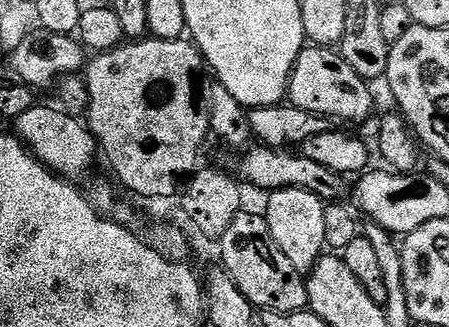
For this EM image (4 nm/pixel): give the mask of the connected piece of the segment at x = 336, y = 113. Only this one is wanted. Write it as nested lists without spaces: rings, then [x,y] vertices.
[[[307,46],[291,71],[286,99],[301,110],[309,110],[309,114],[325,116],[332,122],[348,120],[351,124],[359,124],[371,116],[371,107],[375,104],[371,88],[372,85],[362,80],[335,48]]]

